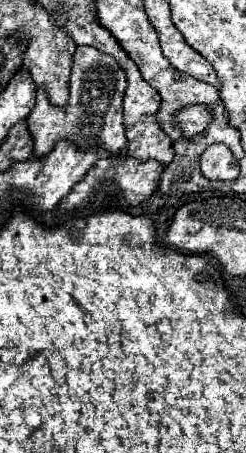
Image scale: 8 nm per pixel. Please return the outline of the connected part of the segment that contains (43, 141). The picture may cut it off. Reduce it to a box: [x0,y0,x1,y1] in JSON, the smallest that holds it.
[27,46,127,160]

